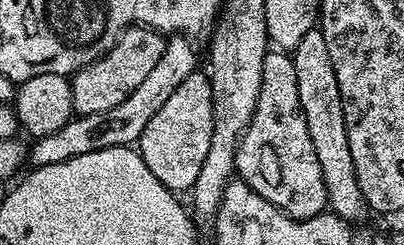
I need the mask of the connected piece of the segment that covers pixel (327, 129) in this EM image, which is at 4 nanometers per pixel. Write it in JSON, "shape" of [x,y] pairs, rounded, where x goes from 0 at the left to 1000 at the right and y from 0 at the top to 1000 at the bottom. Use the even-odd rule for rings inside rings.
{"shape":[[[780,106],[765,122],[762,139],[755,139],[743,180],[723,200],[723,224],[728,233],[728,265],[733,269],[733,359],[743,367],[743,449],[752,449],[752,498],[762,498],[762,563],[772,563],[772,600],[782,612],[782,645],[792,645],[792,702],[802,710],[802,751],[807,759],[807,829],[814,861],[827,865],[844,898],[859,906],[879,906],[896,878],[911,865],[906,841],[906,812],[901,792],[891,784],[891,743],[881,743],[881,678],[871,678],[871,612],[861,596],[861,514],[851,514],[851,433],[847,429],[847,404],[842,400],[842,351],[832,335],[832,286],[822,269],[822,237],[812,224],[812,171],[802,171],[802,139],[795,110]]]}

